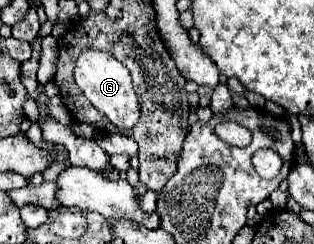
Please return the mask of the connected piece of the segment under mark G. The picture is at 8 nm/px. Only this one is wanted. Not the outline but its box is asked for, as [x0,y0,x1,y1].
[74,50,140,128]

